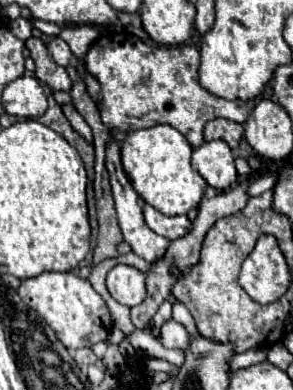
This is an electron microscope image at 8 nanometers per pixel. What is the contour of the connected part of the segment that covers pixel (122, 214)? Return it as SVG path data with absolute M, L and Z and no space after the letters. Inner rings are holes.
M112 143L106 151L106 169L110 173L110 183L112 183L112 193L114 193L114 201L116 201L116 211L118 211L118 223L120 223L120 229L122 229L122 235L124 235L124 241L132 247L132 251L146 259L148 263L156 263L160 261L164 255L166 255L166 249L170 245L168 239L164 239L162 235L156 235L144 221L144 215L142 215L142 207L140 207L140 199L138 199L138 193L134 191L130 179L126 177L124 169L122 169L122 163L120 163L120 147L116 143Z

